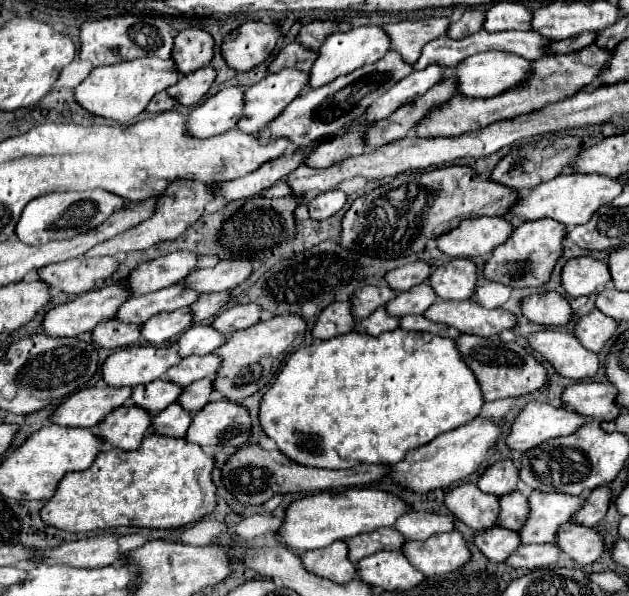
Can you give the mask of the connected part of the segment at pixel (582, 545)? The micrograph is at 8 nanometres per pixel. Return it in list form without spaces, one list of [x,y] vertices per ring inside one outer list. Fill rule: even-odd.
[[[567,523],[559,529],[557,545],[579,565],[591,565],[605,553],[603,535],[591,527],[577,523]]]

